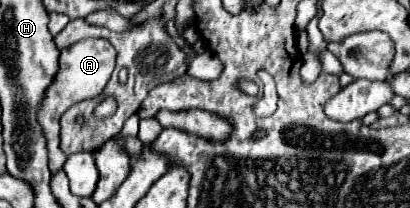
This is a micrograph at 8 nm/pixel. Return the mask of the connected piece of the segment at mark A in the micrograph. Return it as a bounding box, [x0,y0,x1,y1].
[37,39,115,175]

